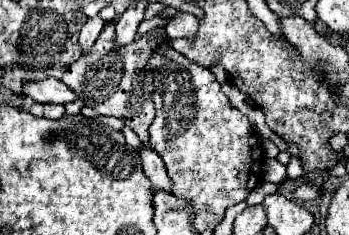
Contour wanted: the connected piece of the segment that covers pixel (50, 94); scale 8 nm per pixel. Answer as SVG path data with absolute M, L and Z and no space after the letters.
M55 78L23 82L21 94L33 98L35 102L43 102L43 104L47 104L47 102L49 104L67 104L77 98L75 92L71 92L65 84L61 84L61 80L55 80Z

